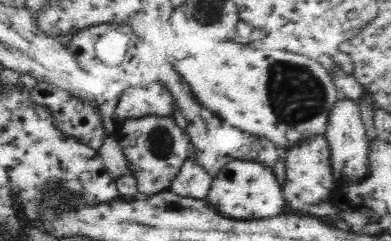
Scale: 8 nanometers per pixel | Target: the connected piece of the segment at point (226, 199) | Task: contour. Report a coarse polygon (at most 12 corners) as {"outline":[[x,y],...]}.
{"outline":[[231,158],[205,199],[232,220],[286,212],[282,176]]}

